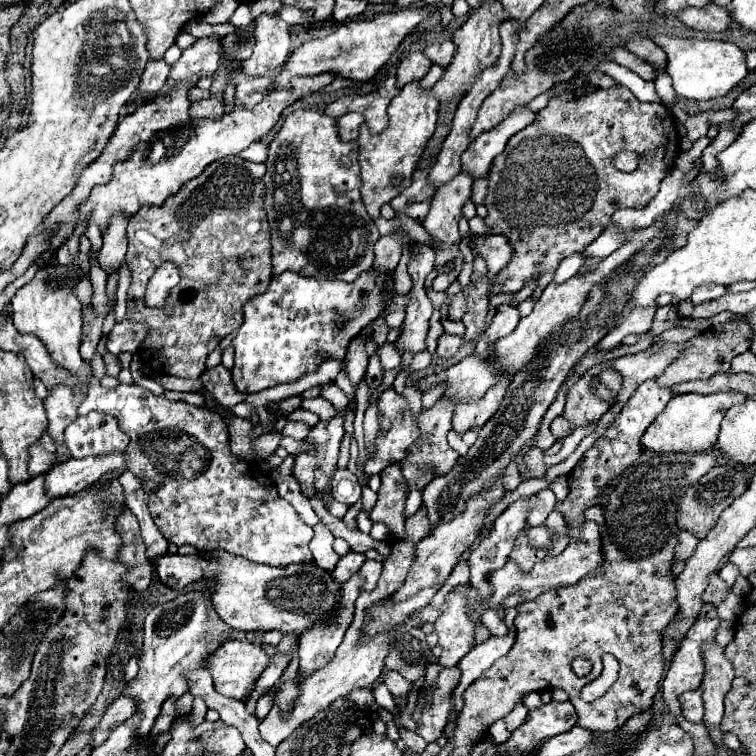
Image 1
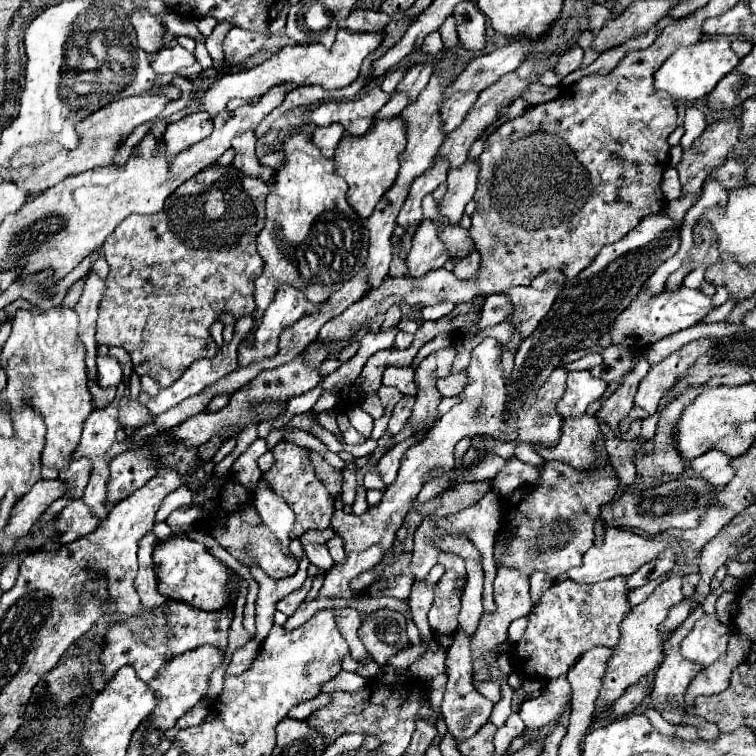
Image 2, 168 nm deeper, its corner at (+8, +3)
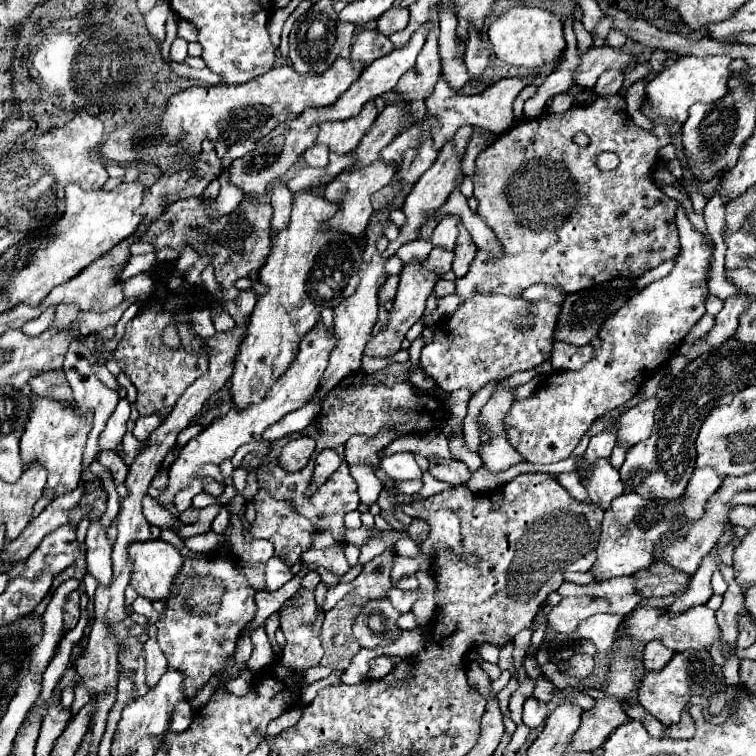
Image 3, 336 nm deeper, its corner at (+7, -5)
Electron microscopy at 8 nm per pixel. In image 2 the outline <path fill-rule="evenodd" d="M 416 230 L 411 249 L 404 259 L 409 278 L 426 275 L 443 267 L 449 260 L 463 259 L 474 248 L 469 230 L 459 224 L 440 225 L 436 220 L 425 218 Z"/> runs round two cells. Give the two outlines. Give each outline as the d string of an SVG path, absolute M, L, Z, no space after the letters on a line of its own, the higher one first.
M425 218L416 230L412 237L411 249L404 259L408 269L407 277L421 277L455 259L448 253L443 241L440 241L438 221Z
M438 224L440 241L447 247L448 253L456 259L463 259L474 248L473 240L469 236L469 230L458 225Z

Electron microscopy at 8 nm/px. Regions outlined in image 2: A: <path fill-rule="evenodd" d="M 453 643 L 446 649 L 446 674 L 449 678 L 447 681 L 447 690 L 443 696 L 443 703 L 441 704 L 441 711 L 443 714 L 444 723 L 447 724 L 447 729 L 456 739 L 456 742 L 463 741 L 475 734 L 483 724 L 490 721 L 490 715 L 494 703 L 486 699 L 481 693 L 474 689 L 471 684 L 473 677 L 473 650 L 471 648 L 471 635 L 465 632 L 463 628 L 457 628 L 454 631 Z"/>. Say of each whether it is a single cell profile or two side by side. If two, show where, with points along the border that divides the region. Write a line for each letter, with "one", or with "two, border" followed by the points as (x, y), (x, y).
A: one

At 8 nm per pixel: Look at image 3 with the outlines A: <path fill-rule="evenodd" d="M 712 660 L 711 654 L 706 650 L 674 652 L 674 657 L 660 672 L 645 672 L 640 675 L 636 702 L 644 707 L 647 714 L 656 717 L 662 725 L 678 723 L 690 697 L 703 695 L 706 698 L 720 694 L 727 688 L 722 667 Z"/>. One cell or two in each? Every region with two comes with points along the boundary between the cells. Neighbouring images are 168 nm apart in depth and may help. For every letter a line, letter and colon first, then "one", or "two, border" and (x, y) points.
A: one

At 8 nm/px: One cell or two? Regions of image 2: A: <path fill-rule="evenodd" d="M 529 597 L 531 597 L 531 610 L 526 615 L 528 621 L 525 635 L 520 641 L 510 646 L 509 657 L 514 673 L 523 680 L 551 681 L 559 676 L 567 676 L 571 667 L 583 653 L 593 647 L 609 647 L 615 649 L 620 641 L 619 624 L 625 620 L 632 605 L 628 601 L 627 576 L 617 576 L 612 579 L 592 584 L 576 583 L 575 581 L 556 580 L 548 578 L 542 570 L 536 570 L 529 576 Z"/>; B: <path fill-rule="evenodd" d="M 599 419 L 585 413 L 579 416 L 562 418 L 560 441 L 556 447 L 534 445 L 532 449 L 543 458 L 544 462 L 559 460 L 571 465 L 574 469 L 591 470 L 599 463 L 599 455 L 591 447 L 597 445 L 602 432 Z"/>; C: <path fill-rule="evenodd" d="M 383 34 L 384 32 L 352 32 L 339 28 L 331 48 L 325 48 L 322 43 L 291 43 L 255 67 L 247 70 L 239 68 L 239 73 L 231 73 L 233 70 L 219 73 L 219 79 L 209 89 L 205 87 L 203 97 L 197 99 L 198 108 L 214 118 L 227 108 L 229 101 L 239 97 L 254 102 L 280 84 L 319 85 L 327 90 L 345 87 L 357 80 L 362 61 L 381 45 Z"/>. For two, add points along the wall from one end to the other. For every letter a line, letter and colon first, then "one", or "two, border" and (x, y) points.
A: two, border (555, 579), (538, 597), (538, 601), (533, 604)
B: one
C: one

